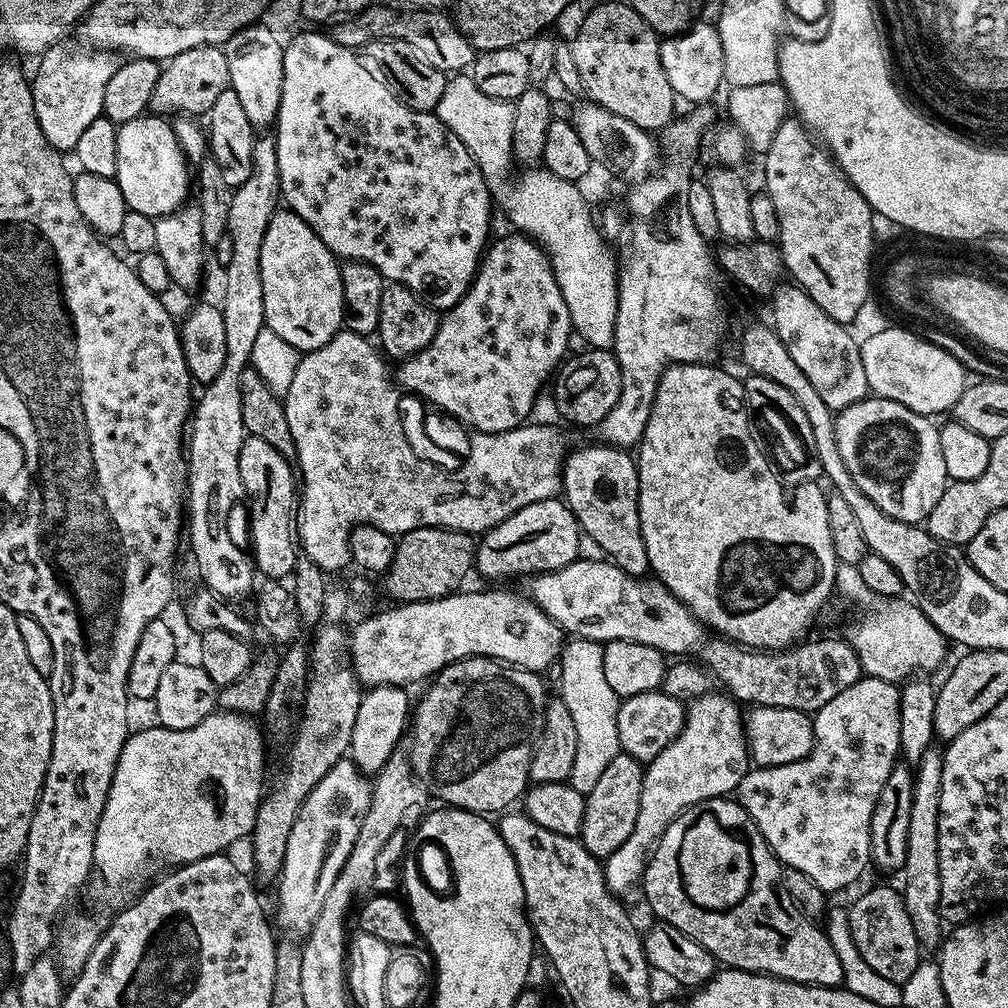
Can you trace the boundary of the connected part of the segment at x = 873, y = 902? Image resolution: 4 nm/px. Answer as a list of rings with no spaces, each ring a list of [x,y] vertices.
[[[872,888],[864,892],[848,908],[849,932],[859,954],[870,967],[890,983],[904,985],[906,978],[922,962],[922,949],[915,937],[910,914],[906,912],[904,897],[892,888]]]

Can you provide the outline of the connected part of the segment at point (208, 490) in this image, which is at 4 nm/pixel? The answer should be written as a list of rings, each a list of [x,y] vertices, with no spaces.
[[[257,135],[253,142],[252,150],[252,169],[250,170],[250,178],[246,178],[246,182],[242,182],[242,186],[231,189],[228,196],[228,230],[226,238],[230,242],[230,262],[223,265],[222,272],[224,272],[224,297],[218,300],[218,307],[222,314],[222,323],[226,330],[226,362],[222,366],[222,370],[218,374],[218,378],[214,378],[214,382],[203,385],[202,391],[204,392],[195,401],[194,407],[190,412],[190,435],[186,440],[186,540],[192,543],[192,556],[196,559],[196,568],[200,571],[200,576],[203,587],[208,588],[216,596],[222,596],[225,600],[232,602],[235,601],[235,596],[244,596],[253,591],[254,581],[252,582],[252,576],[254,577],[254,561],[247,551],[244,552],[240,549],[240,544],[234,537],[228,533],[228,519],[232,516],[232,507],[236,504],[236,499],[241,499],[244,496],[244,483],[242,482],[242,474],[240,473],[240,467],[238,466],[238,458],[242,454],[242,446],[246,439],[246,433],[242,422],[242,398],[239,390],[239,378],[242,376],[244,368],[249,367],[252,351],[254,350],[254,341],[258,339],[258,334],[266,327],[264,322],[264,303],[262,302],[262,278],[260,277],[260,259],[262,258],[262,238],[266,238],[266,226],[270,222],[270,218],[278,211],[278,204],[276,204],[276,195],[280,192],[280,152],[276,149],[275,135],[272,136],[260,136]]]

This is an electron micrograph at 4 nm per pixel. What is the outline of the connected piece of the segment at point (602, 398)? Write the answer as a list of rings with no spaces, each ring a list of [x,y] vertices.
[[[589,347],[584,351],[577,356],[569,355],[555,373],[556,408],[572,424],[599,426],[602,418],[614,410],[614,402],[618,402],[618,394],[622,390],[622,374],[611,350]]]

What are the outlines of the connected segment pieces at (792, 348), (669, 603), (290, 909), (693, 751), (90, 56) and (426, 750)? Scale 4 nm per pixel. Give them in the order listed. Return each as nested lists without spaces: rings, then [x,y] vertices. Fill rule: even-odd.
[[[784,282],[771,295],[772,328],[786,346],[787,353],[813,383],[822,402],[837,412],[867,397],[866,370],[863,369],[858,340],[845,325],[828,314],[800,286]]]
[[[577,558],[573,564],[567,564],[553,572],[541,572],[530,580],[531,600],[565,633],[572,632],[568,634],[582,640],[642,642],[642,646],[654,646],[668,658],[680,658],[685,654],[695,653],[705,643],[704,625],[661,580],[631,576],[621,570],[617,564],[604,558],[584,559]]]
[[[341,758],[337,764],[330,766],[330,770],[326,770],[322,782],[318,782],[318,786],[314,786],[314,790],[310,790],[310,794],[302,802],[298,818],[294,818],[294,826],[290,830],[290,842],[286,842],[286,858],[275,885],[275,923],[280,923],[288,931],[285,933],[289,937],[307,937],[308,931],[314,926],[318,910],[322,910],[322,902],[326,902],[326,894],[330,894],[330,886],[334,886],[338,874],[346,866],[350,850],[354,850],[354,838],[358,838],[358,830],[362,830],[362,818],[366,818],[371,797],[369,777],[359,772],[351,759]]]
[[[716,695],[700,696],[691,701],[687,705],[684,725],[678,738],[674,738],[674,742],[670,742],[670,746],[666,746],[666,750],[662,750],[662,754],[647,761],[642,782],[642,794],[638,802],[638,822],[634,822],[634,834],[630,834],[630,838],[626,838],[626,842],[622,842],[622,846],[618,846],[618,850],[614,850],[614,854],[610,854],[602,864],[606,886],[614,894],[628,892],[635,884],[637,887],[641,883],[644,867],[648,865],[648,857],[652,855],[653,848],[662,838],[666,826],[670,826],[670,822],[674,822],[674,818],[678,818],[678,814],[682,814],[687,808],[703,800],[712,800],[716,796],[727,797],[729,794],[735,793],[736,787],[740,785],[744,775],[749,772],[750,753],[746,735],[746,720],[742,712],[740,716],[741,705],[727,695]]]
[[[69,42],[55,44],[39,57],[40,69],[36,77],[31,77],[32,97],[34,98],[34,118],[38,120],[38,126],[46,138],[46,142],[61,154],[71,153],[78,146],[78,138],[82,138],[86,126],[104,115],[102,97],[106,95],[106,82],[114,78],[122,63],[121,53],[107,50],[93,50],[91,47],[80,44],[68,44]]]
[[[467,656],[465,660],[455,660],[452,664],[447,664],[442,671],[436,673],[434,679],[427,685],[428,689],[424,692],[424,697],[420,701],[415,701],[414,711],[410,716],[412,733],[408,736],[408,749],[406,755],[408,765],[412,767],[412,774],[424,785],[425,789],[433,797],[436,796],[445,805],[453,808],[461,808],[467,812],[478,812],[481,814],[503,813],[511,809],[512,804],[523,797],[529,787],[528,771],[530,770],[530,758],[532,751],[536,748],[536,739],[540,737],[540,732],[544,729],[544,705],[550,699],[550,693],[544,689],[545,677],[538,672],[531,672],[525,668],[513,668],[511,664],[501,664],[498,660],[491,660],[485,656]]]

